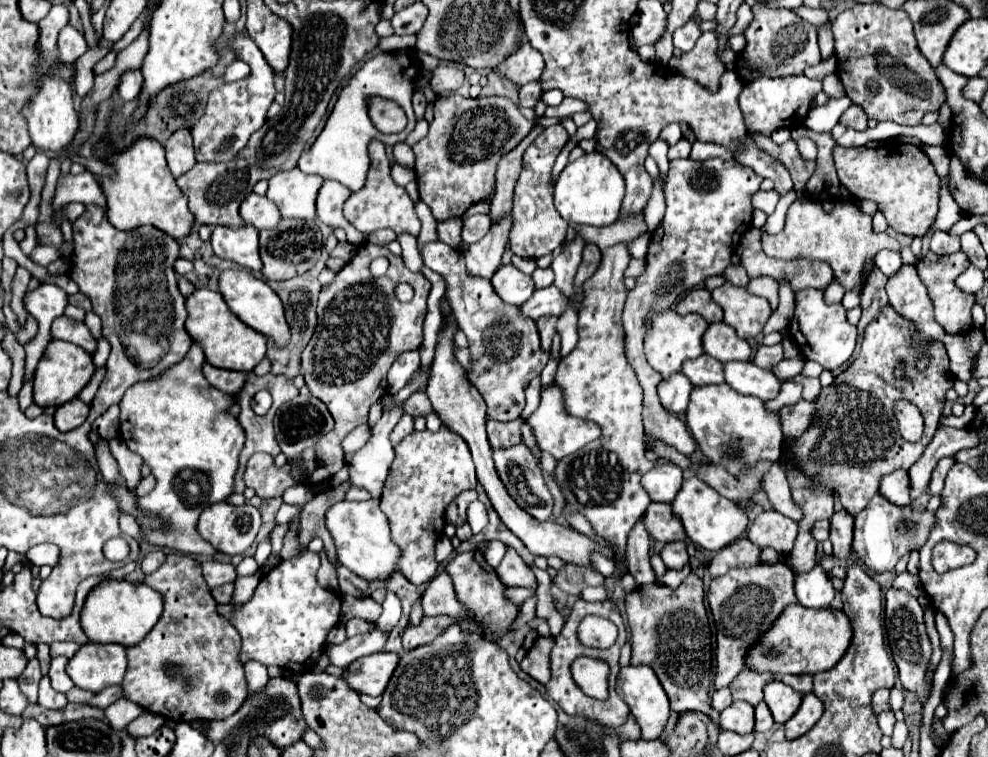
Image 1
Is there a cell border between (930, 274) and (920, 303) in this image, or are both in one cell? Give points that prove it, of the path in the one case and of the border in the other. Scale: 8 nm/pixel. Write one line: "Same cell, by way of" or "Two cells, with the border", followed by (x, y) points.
Two cells, with the border (916, 264), (919, 277), (926, 286), (932, 300), (935, 319), (949, 336)

